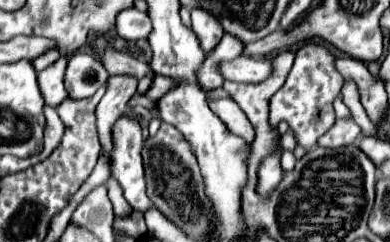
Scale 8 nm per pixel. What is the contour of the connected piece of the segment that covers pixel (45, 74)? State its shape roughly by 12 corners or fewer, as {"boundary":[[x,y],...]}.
{"boundary":[[67,57],[37,73],[45,103],[67,99],[63,87]]}

